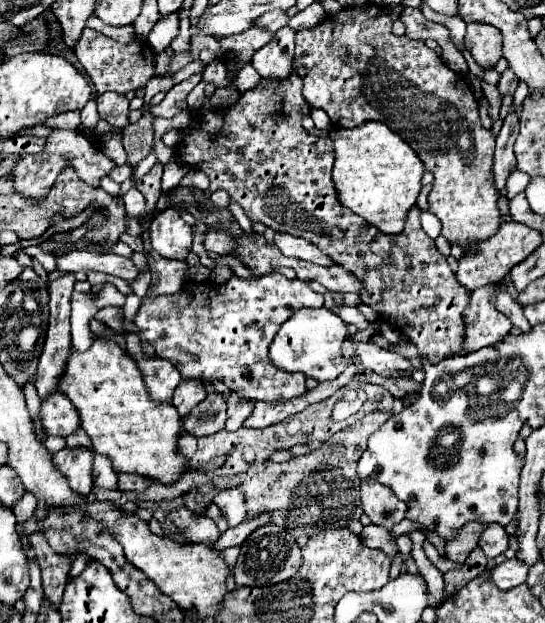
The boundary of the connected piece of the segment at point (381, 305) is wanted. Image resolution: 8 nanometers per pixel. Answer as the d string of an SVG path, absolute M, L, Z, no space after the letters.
M297 74L287 78L287 82L261 80L261 84L255 90L245 92L235 106L221 112L195 116L195 120L185 130L181 130L183 138L177 146L177 154L183 162L189 162L191 168L199 168L211 178L209 192L219 188L227 190L231 200L239 202L253 222L263 222L275 232L287 232L305 238L323 254L327 254L335 264L345 266L345 270L363 282L359 292L361 300L387 322L403 320L403 328L399 328L399 332L407 336L417 346L417 350L427 356L429 362L441 362L451 350L459 348L463 338L461 316L469 302L467 290L457 282L449 264L437 252L433 240L423 232L419 224L421 210L417 206L411 208L403 234L399 234L399 238L387 238L387 234L379 234L375 226L363 226L363 218L351 214L351 210L339 204L331 182L331 170L335 162L333 142L327 136L309 136L303 130L301 120L309 114L311 106L307 106L301 94L301 86L303 80Z

